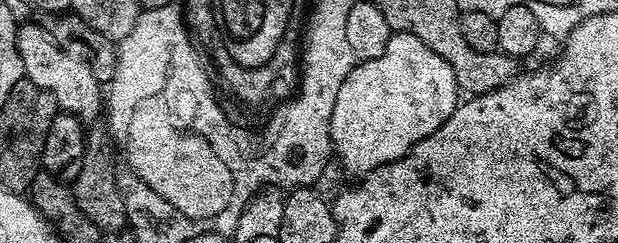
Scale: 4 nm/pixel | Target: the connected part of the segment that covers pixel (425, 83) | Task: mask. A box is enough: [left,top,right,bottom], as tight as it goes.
[330,33,458,178]

